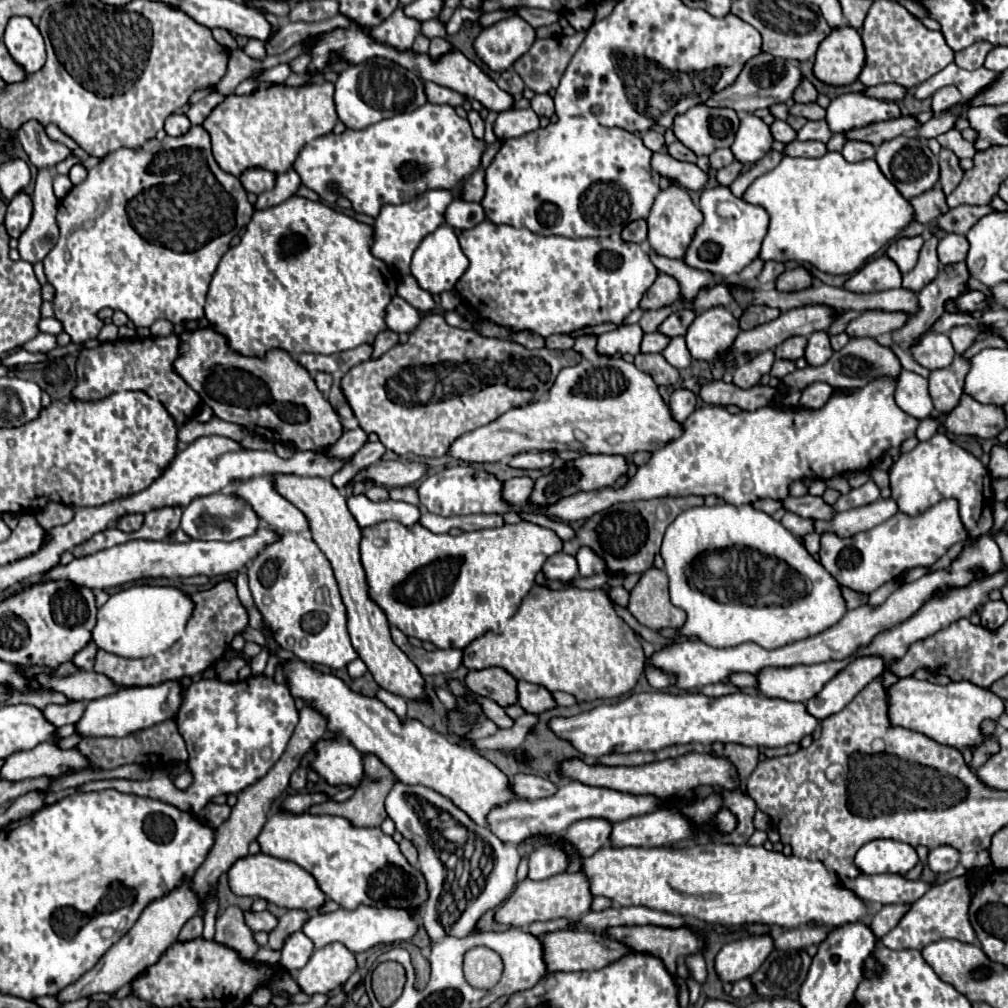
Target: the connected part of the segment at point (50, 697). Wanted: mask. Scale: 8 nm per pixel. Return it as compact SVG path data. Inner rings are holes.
M14 693L6 703L2 705L10 705L10 703L26 703L26 705L34 705L38 709L44 709L48 703L56 703L56 705L68 705L70 699L62 693Z

